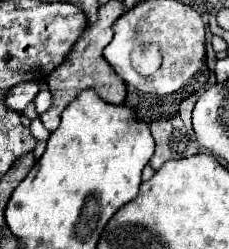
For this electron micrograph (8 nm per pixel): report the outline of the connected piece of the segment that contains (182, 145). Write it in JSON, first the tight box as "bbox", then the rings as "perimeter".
{"bbox":[149,116,199,170],"perimeter":[[[173,116],[171,120],[155,120],[149,124],[149,128],[157,142],[155,154],[149,162],[153,170],[159,170],[167,160],[185,158],[199,152],[193,130],[187,128],[179,116]]]}

